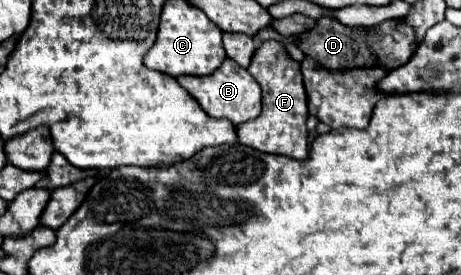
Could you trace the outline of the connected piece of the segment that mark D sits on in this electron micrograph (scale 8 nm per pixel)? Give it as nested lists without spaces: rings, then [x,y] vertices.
[[[320,18],[318,24],[308,30],[306,34],[300,34],[298,48],[306,54],[316,58],[324,68],[328,70],[348,70],[348,68],[366,68],[366,66],[384,66],[388,70],[394,70],[402,66],[402,62],[408,62],[414,50],[414,30],[402,20],[386,20],[372,28],[348,28],[340,24],[334,18]]]

